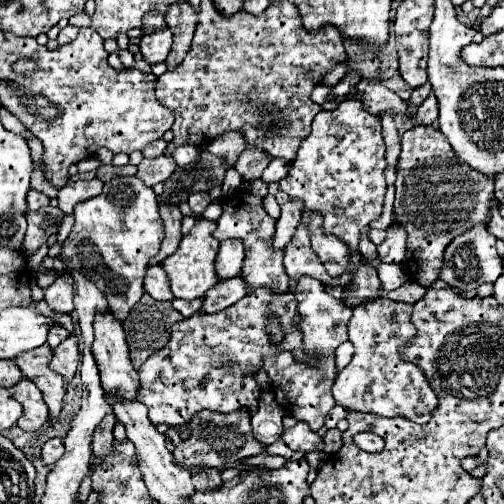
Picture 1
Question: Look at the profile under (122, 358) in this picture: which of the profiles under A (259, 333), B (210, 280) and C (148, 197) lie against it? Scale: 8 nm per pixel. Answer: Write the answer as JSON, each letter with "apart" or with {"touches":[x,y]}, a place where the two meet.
{"A":{"touches":[139,384]},"B":"apart","C":{"touches":[116,317]}}

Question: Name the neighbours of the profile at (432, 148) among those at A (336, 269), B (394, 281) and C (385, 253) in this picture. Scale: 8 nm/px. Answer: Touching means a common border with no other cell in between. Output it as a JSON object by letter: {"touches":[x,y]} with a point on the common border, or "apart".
{"A":"apart","B":{"touches":[406,270]},"C":{"touches":[406,237]}}

